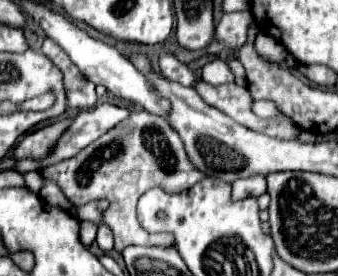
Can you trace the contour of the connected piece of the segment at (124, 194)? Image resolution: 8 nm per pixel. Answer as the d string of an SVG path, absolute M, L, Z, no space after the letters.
M140 110L132 112L124 122L110 128L102 136L100 144L102 146L86 146L76 156L46 168L46 176L56 180L74 206L86 204L94 198L106 198L110 202L108 212L104 212L104 220L114 232L114 248L118 252L130 244L172 246L174 240L170 233L150 234L138 224L136 202L148 188L182 192L204 178L204 174L190 164L180 136L164 118Z

